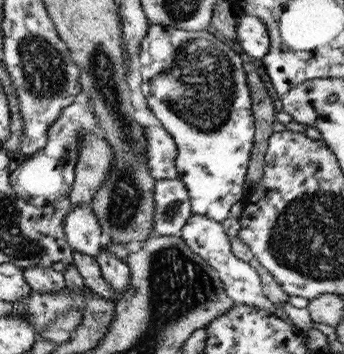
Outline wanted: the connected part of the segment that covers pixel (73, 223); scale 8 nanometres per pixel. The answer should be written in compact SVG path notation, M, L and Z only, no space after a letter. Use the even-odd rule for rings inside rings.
M90 204L72 206L65 219L66 239L74 250L96 257L102 250L102 228Z

